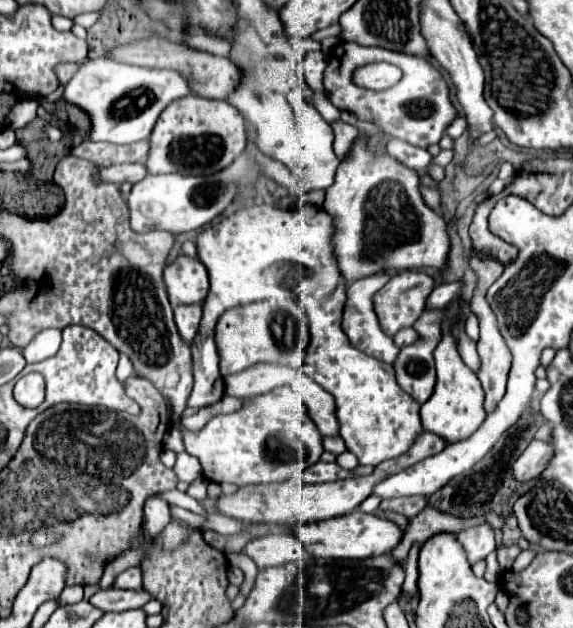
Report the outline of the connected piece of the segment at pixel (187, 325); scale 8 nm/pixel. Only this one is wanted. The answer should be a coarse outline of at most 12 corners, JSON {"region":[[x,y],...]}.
{"region":[[177,307],[175,323],[187,345],[197,337],[201,307]]}

